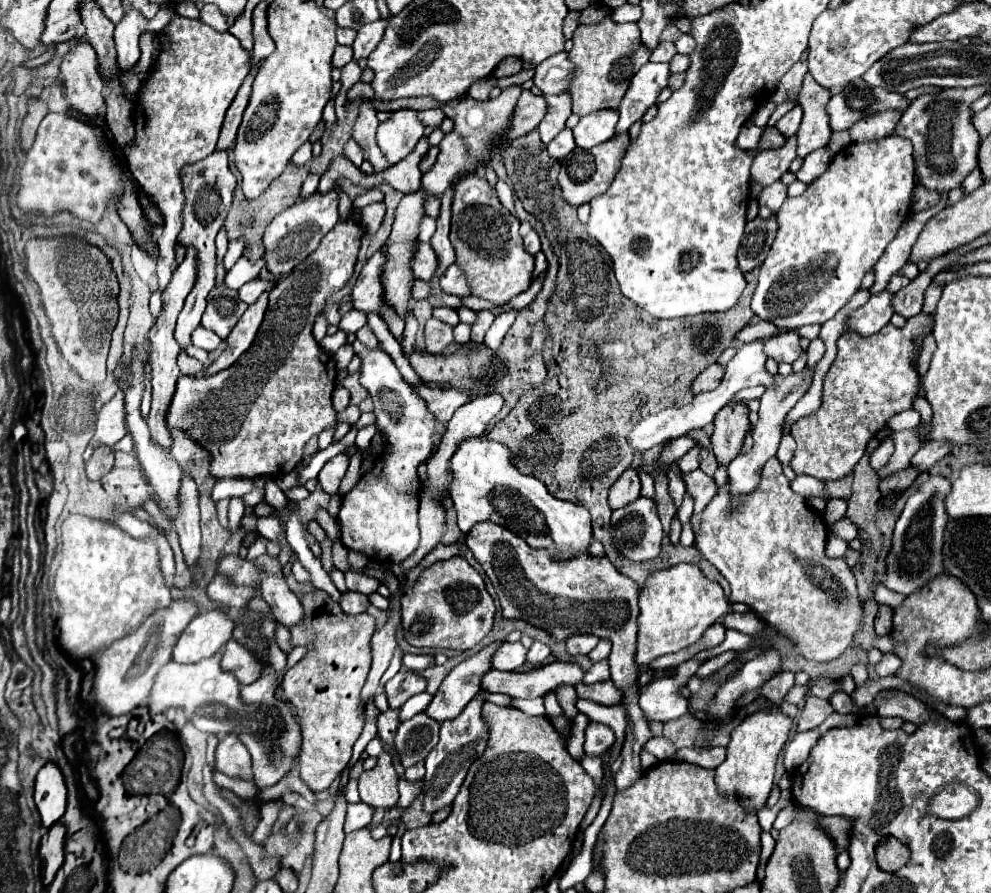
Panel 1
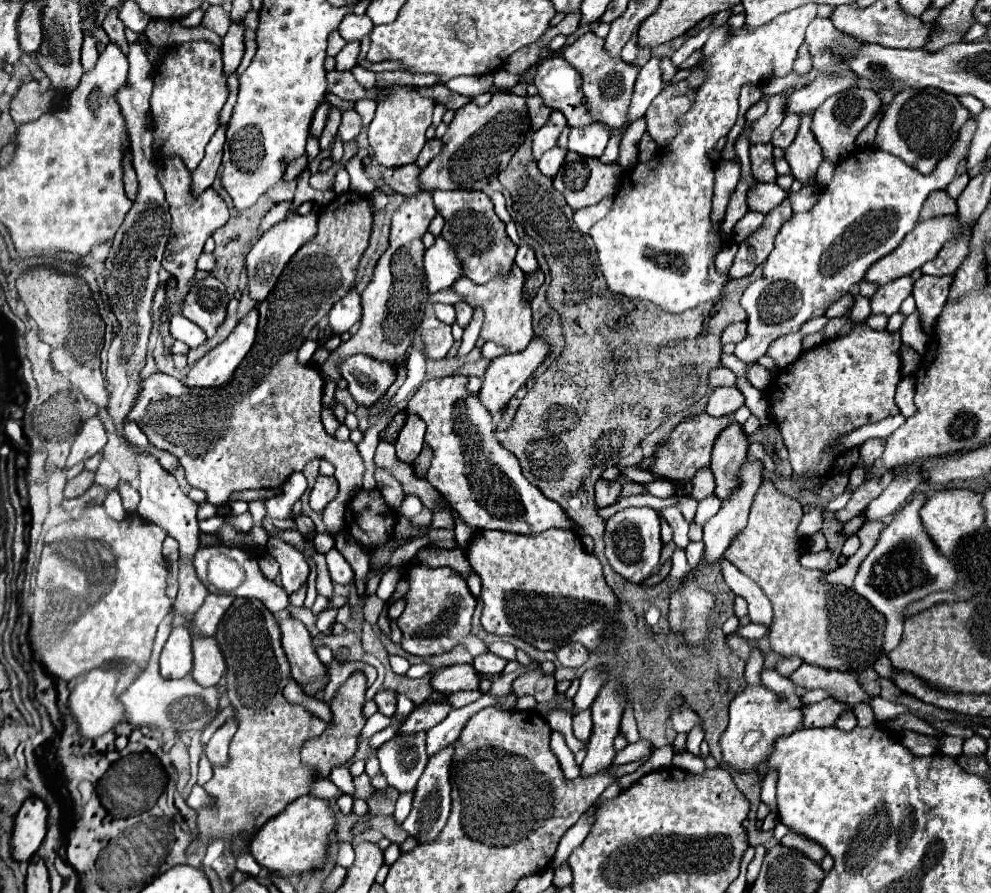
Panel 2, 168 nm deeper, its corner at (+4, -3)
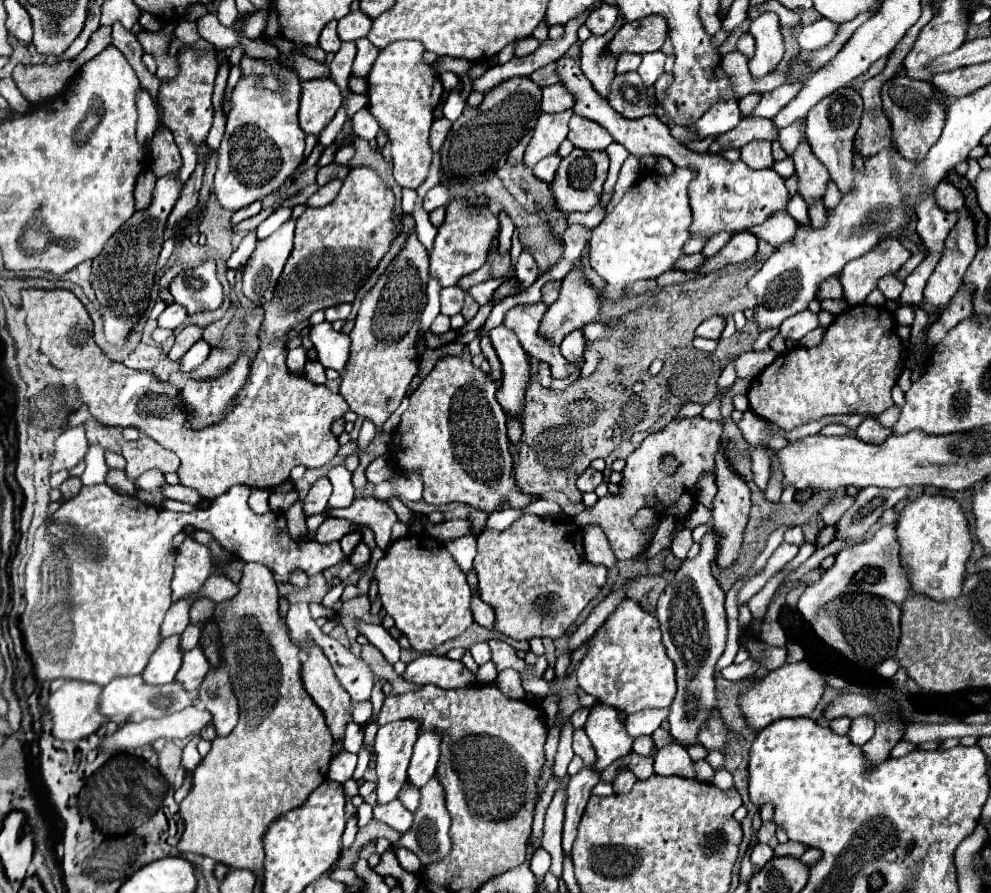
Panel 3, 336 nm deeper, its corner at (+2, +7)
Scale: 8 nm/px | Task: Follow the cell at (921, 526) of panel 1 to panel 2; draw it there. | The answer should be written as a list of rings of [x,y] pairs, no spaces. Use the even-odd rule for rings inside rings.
[[[918,495],[904,509],[896,513],[896,519],[882,531],[878,543],[868,553],[868,557],[860,563],[858,573],[852,581],[852,589],[860,597],[870,601],[886,617],[886,643],[883,647],[886,653],[900,643],[904,628],[904,611],[910,603],[920,601],[930,593],[948,591],[948,589],[952,589],[958,599],[972,597],[968,589],[958,587],[954,565],[950,565],[950,561],[944,555],[940,555],[936,545],[924,533],[918,517],[922,505],[924,505],[924,495]]]

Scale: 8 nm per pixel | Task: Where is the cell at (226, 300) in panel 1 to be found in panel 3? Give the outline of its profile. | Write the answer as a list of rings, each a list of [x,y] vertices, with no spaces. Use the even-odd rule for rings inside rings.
[[[208,259],[206,263],[202,263],[196,269],[178,273],[178,277],[174,277],[170,283],[170,293],[176,303],[180,303],[188,309],[188,313],[204,313],[204,311],[214,311],[214,309],[222,307],[224,295],[222,295],[222,283],[216,277],[216,261]]]

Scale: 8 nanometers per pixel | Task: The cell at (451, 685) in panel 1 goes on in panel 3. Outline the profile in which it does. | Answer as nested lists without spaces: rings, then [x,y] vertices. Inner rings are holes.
[[[402,719],[382,725],[376,733],[376,773],[378,773],[378,803],[396,799],[406,781],[406,769],[412,757],[412,747],[420,733],[420,721]]]

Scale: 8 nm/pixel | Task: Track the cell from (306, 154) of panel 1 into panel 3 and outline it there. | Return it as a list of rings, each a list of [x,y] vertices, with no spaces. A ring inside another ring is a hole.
[[[288,207],[288,209],[276,209],[268,219],[264,219],[258,225],[258,239],[264,239],[270,233],[274,233],[286,219],[290,219],[290,215],[292,215],[292,207]]]

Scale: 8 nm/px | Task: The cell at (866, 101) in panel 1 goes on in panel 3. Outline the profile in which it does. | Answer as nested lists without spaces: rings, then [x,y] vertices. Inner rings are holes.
[[[842,87],[836,93],[824,97],[816,103],[806,117],[806,139],[814,151],[814,155],[824,163],[830,177],[836,181],[842,193],[850,189],[852,183],[852,143],[856,129],[862,119],[862,97],[852,87]]]

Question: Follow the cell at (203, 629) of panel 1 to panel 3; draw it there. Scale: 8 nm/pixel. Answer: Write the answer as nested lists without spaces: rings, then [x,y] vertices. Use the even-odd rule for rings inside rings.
[[[180,635],[166,637],[150,657],[148,669],[144,669],[142,673],[144,681],[150,685],[170,683],[182,665],[182,653],[184,651],[180,647]]]

